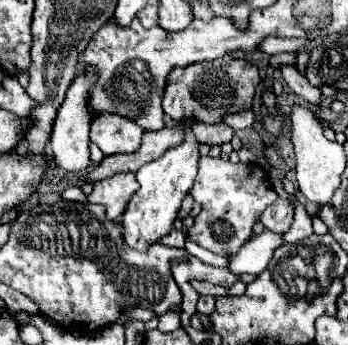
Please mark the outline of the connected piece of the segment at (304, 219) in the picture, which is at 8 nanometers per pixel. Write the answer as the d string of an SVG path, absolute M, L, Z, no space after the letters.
M291 195L291 197L293 197L293 203L295 203L295 221L293 221L291 229L283 235L285 243L297 243L301 239L307 239L313 233L309 213L305 211L305 207L299 203L299 199L295 195Z

